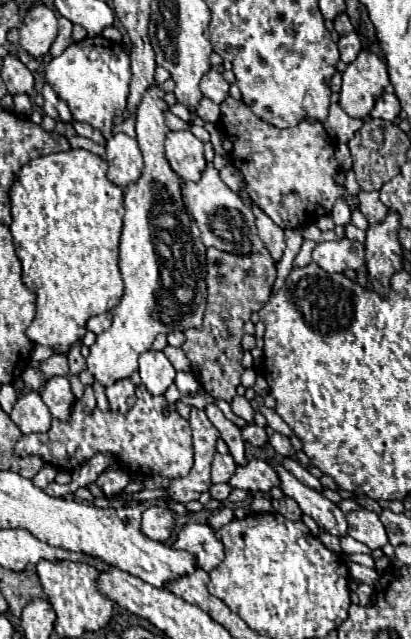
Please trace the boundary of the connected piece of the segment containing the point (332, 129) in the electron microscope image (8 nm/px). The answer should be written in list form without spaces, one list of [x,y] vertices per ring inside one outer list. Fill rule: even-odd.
[[[332,104],[330,106],[330,114],[328,118],[324,120],[324,128],[328,132],[328,136],[336,142],[348,142],[354,132],[358,132],[362,126],[362,120],[356,120],[356,118],[350,118],[338,104]]]

